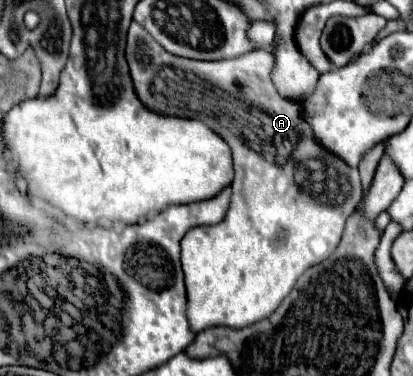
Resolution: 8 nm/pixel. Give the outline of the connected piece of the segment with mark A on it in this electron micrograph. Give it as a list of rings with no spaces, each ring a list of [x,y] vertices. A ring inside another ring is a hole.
[[[132,22],[128,30],[126,58],[136,94],[150,110],[166,116],[198,118],[222,136],[234,154],[236,176],[232,182],[230,208],[224,220],[212,226],[196,226],[182,238],[182,270],[186,278],[188,320],[192,330],[202,332],[210,326],[244,328],[252,322],[268,318],[288,296],[296,280],[336,250],[342,238],[344,222],[362,198],[358,170],[344,164],[344,160],[338,160],[332,152],[318,144],[300,102],[286,100],[276,92],[276,86],[270,80],[274,68],[274,58],[270,54],[262,54],[258,50],[240,58],[216,62],[180,58],[160,48],[144,26]],[[230,214],[238,220],[230,220]]]

